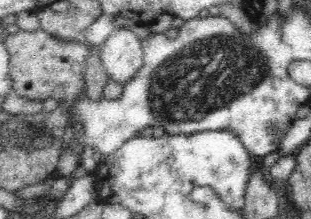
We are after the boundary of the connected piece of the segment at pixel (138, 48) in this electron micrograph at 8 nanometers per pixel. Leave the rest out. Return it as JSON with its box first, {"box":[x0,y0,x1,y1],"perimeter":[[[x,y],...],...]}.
{"box":[99,28,143,84],"perimeter":[[[114,28],[99,51],[108,76],[120,84],[126,84],[143,64],[141,39],[128,28]]]}

